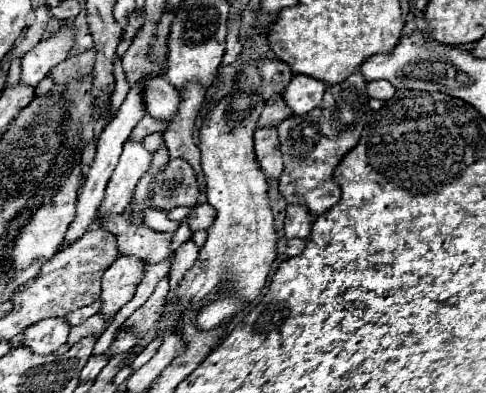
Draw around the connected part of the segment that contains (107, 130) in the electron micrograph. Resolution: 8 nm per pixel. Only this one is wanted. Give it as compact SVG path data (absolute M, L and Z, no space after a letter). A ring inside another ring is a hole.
M150 71L150 73L146 73L136 85L132 85L130 91L128 91L126 101L124 101L122 107L118 109L116 117L110 119L110 123L104 127L104 131L102 131L102 135L100 135L100 139L98 139L96 159L94 159L94 163L92 163L92 167L90 167L90 171L88 171L88 175L86 175L86 181L84 181L84 185L82 185L82 189L80 189L80 195L78 195L76 217L74 217L74 221L70 223L68 233L66 233L66 243L62 243L62 245L70 245L70 241L76 241L78 237L82 237L82 233L88 231L90 221L92 221L92 217L94 217L94 209L100 205L100 201L102 201L102 197L104 197L106 183L108 183L108 179L110 179L110 175L112 175L112 171L114 171L114 167L116 167L116 163L118 163L118 157L120 157L120 153L122 153L122 145L124 145L124 141L128 139L128 135L132 133L134 125L136 125L136 123L144 117L144 113L146 113L146 103L144 103L146 81L148 81L148 79L154 79L154 77L164 77L164 73L162 73L162 71Z

